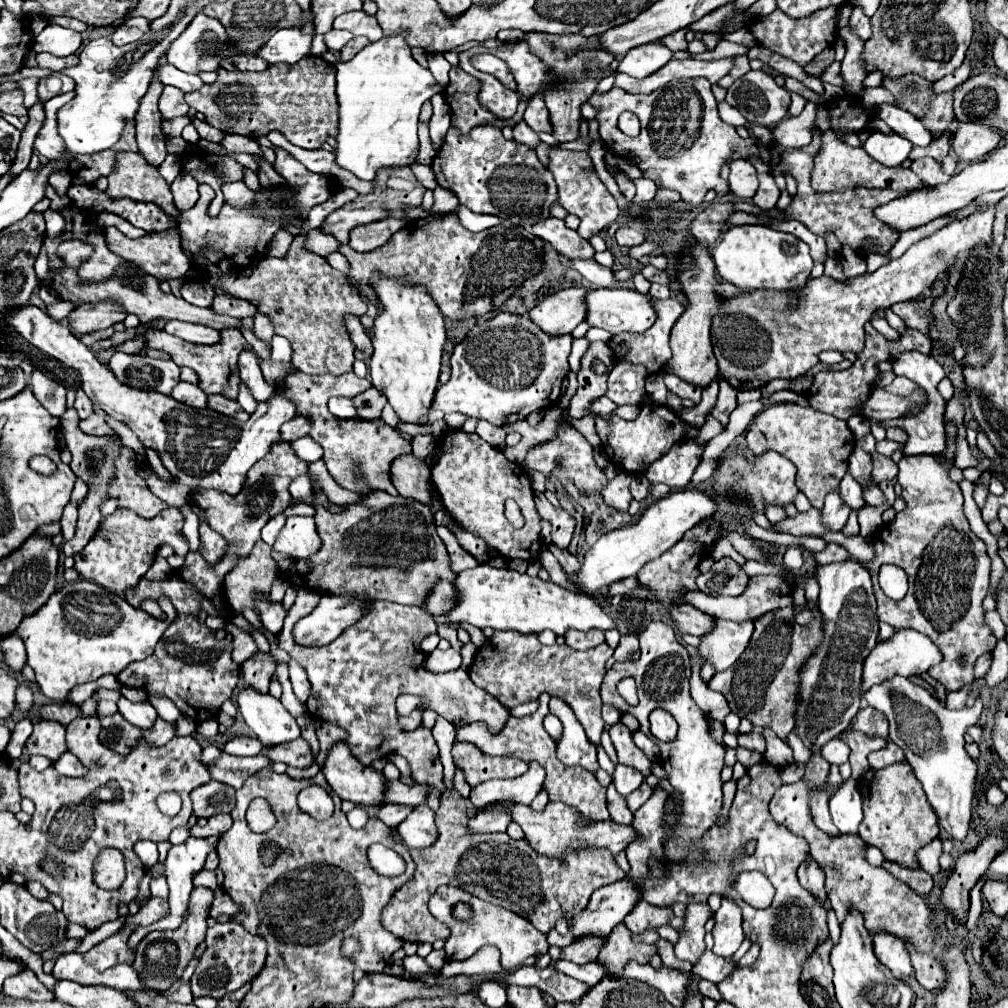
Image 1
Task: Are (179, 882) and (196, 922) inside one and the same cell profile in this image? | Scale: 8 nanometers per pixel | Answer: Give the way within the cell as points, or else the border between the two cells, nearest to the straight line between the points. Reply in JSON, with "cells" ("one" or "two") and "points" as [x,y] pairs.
{"cells":"two","points":[[134,950],[144,939],[144,936],[147,936],[150,932],[154,930],[176,929],[182,925],[188,911],[192,890],[195,887]]}

